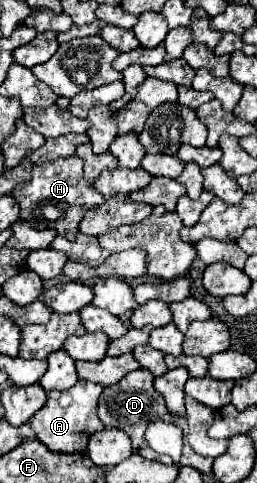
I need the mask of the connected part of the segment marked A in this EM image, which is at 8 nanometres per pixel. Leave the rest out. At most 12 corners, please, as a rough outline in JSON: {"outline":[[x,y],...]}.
{"outline":[[80,380],[28,422],[52,452],[84,452],[104,388]]}

